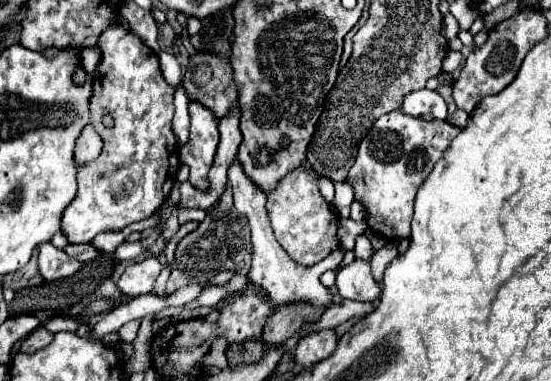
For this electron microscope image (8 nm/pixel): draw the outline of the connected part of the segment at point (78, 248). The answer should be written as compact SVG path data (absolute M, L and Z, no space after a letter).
M87 243L87 245L67 245L63 251L71 257L75 257L81 263L87 263L87 261L91 261L99 255L99 251L91 243Z

